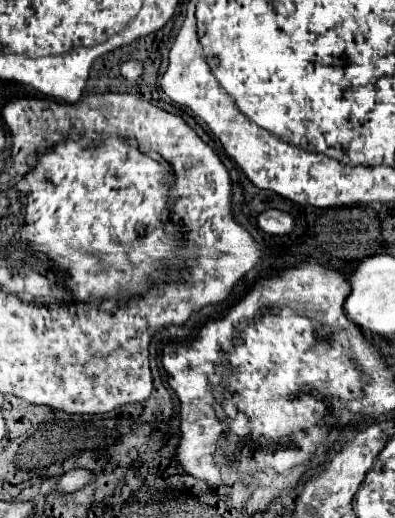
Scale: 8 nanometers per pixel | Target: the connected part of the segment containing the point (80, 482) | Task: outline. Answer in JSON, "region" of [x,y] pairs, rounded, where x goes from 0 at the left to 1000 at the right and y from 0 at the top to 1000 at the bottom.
{"region":[[[175,905],[165,917],[149,921],[149,944],[159,952],[185,952],[220,936],[235,925],[235,917],[220,905]]]}

